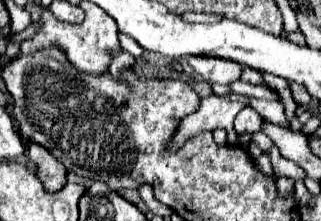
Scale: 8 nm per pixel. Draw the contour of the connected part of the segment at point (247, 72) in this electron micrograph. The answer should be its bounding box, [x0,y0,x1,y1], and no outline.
[240,67,276,93]

